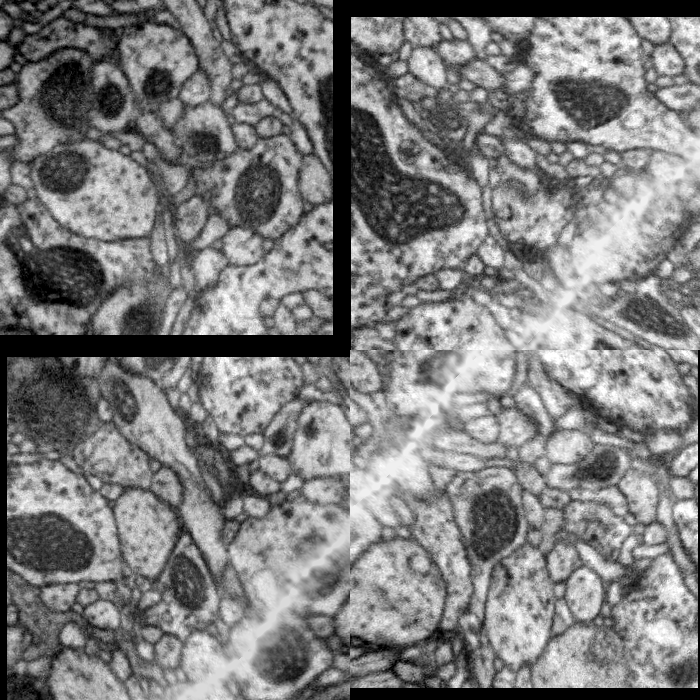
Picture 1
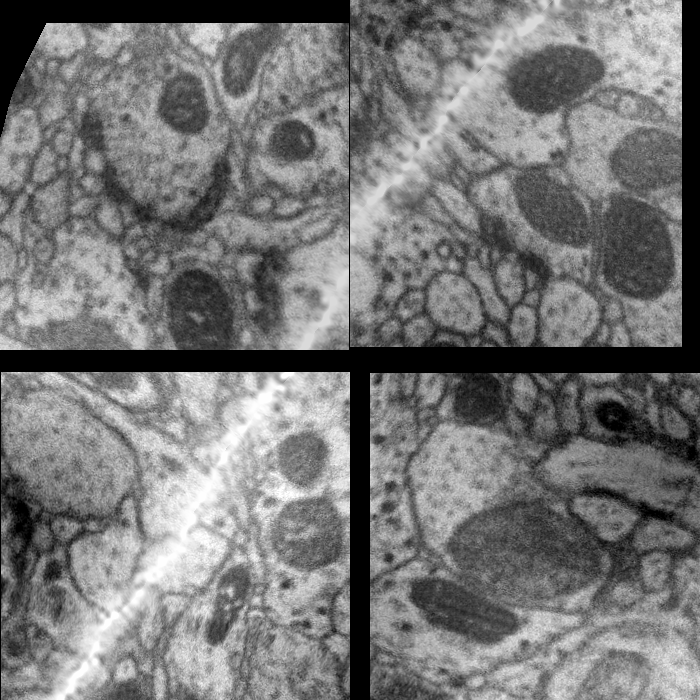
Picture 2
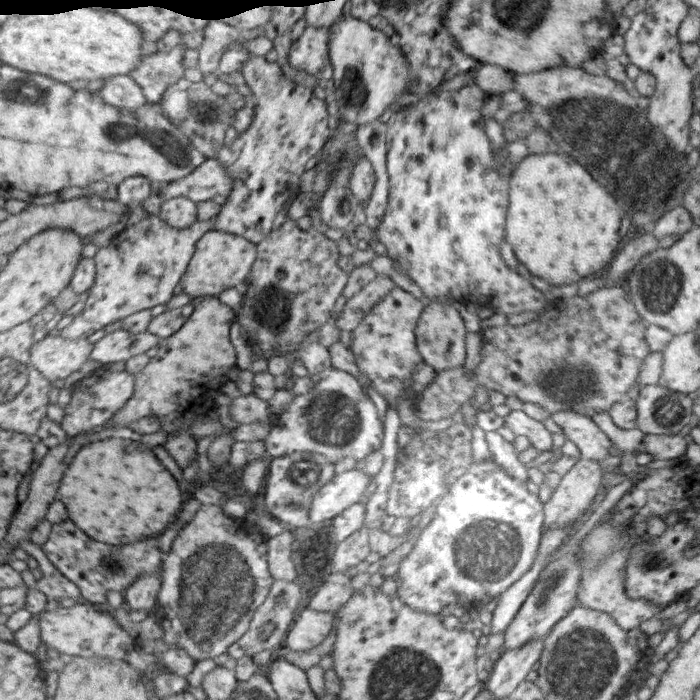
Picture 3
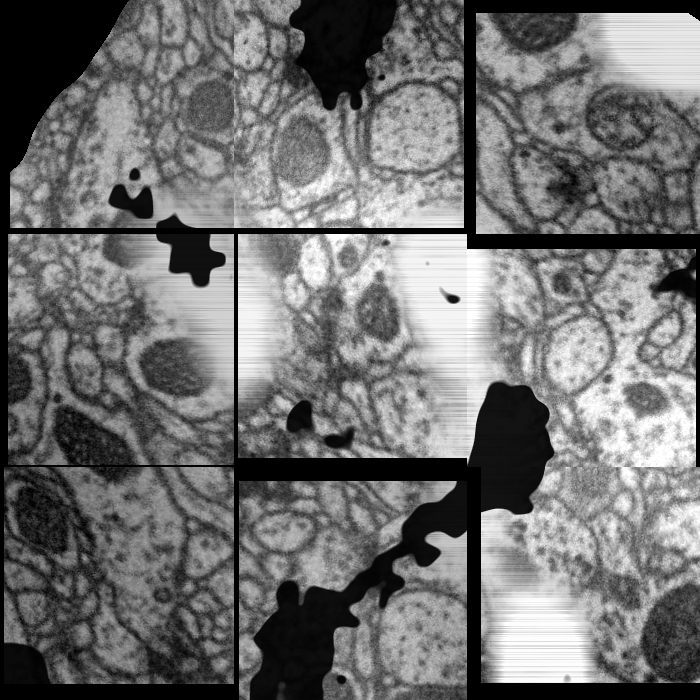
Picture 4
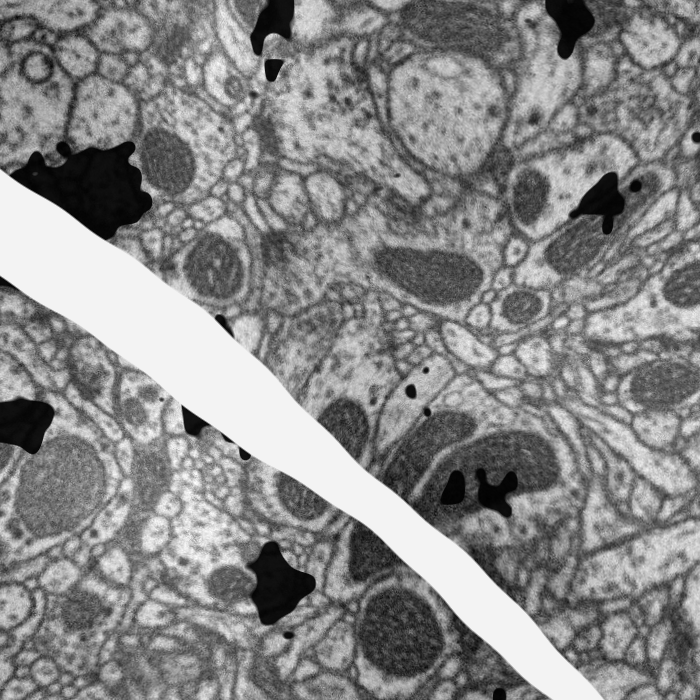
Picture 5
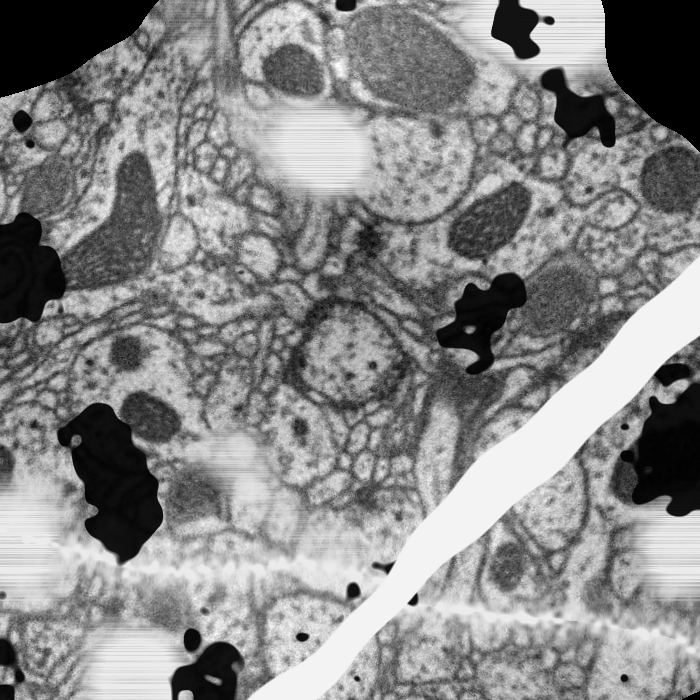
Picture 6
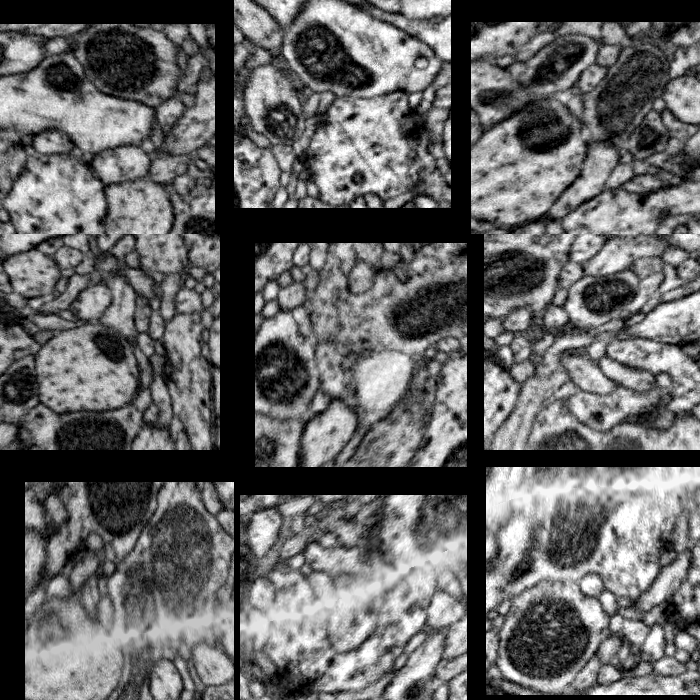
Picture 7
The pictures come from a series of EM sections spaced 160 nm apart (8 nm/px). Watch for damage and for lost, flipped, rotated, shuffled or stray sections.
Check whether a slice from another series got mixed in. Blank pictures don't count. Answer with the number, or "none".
2

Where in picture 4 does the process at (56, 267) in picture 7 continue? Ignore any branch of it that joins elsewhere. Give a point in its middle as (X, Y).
(627, 190)

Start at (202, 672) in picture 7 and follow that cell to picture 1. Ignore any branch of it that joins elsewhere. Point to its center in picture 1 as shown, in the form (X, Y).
(563, 559)

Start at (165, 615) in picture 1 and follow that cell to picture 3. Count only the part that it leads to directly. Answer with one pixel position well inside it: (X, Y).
(169, 323)

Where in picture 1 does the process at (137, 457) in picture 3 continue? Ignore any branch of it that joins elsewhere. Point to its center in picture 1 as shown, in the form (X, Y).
(394, 596)

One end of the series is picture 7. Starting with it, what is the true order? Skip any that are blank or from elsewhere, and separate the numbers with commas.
7, 5, 3, 4, 6, 1

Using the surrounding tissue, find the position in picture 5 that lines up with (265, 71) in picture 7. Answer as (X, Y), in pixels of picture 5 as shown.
(215, 28)

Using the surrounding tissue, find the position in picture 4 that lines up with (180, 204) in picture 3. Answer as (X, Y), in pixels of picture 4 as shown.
(665, 342)

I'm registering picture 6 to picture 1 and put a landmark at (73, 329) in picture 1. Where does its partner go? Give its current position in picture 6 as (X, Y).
(502, 268)

